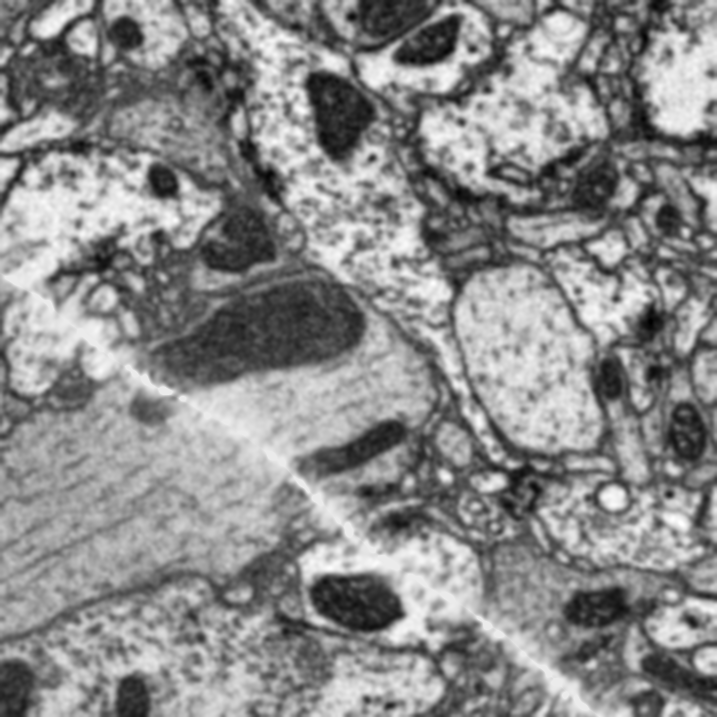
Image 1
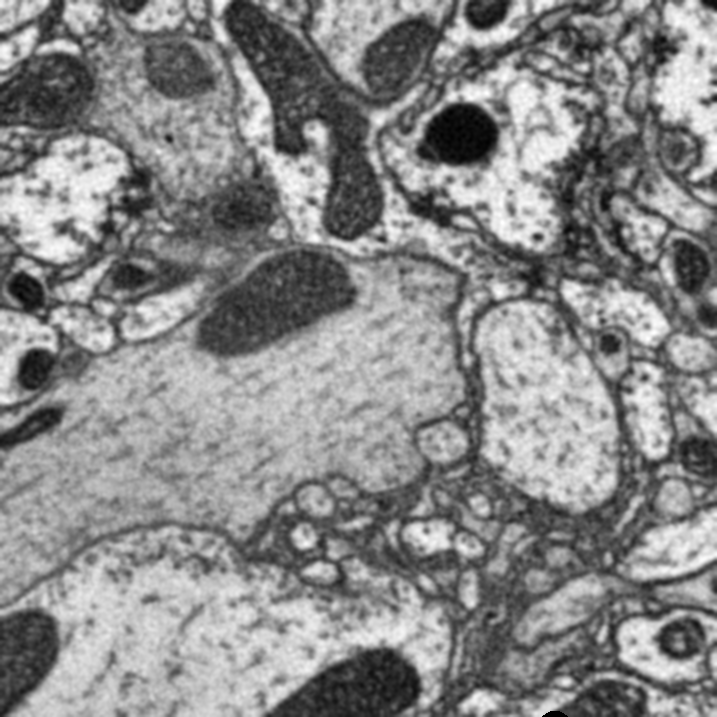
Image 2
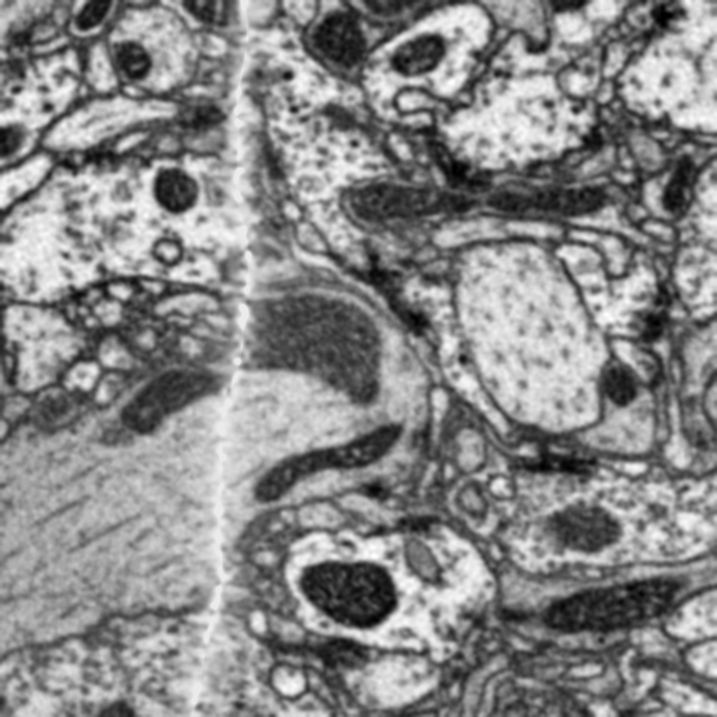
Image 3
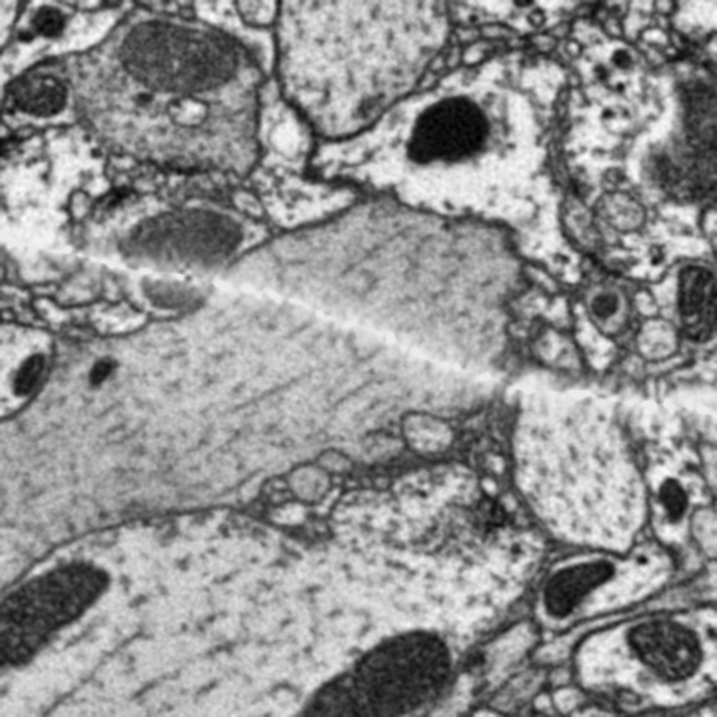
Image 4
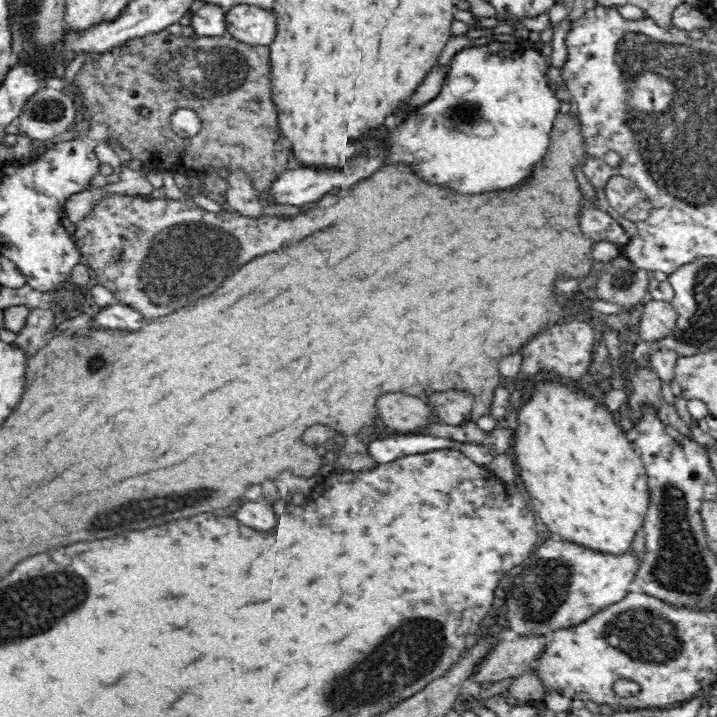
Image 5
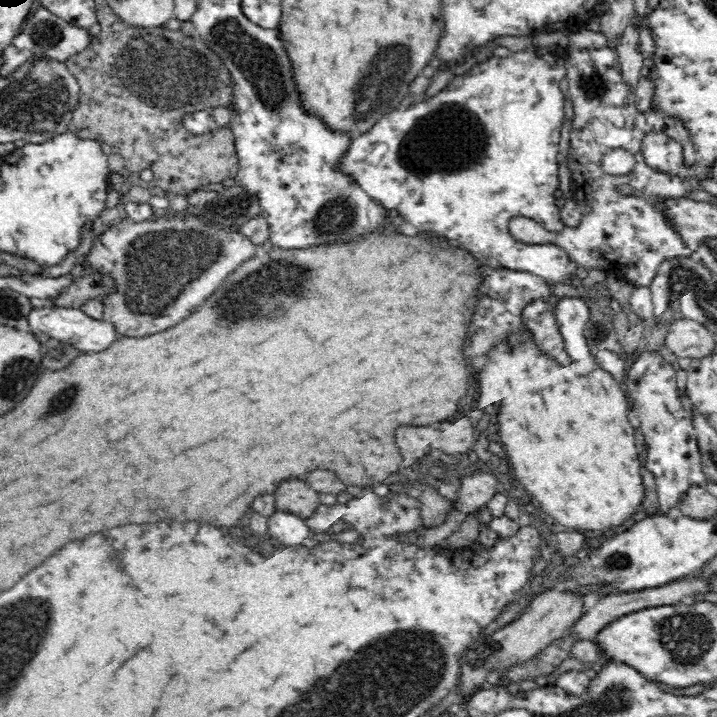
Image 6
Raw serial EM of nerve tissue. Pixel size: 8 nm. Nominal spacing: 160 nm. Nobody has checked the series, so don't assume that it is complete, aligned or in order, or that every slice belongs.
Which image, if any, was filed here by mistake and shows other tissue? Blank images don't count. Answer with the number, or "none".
none

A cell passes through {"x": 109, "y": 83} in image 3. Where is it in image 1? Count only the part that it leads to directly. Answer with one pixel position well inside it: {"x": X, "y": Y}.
{"x": 82, "y": 39}

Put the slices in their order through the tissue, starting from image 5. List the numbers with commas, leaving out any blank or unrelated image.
5, 4, 6, 2, 1, 3

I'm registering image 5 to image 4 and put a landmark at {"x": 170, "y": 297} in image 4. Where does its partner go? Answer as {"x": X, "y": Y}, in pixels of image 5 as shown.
{"x": 160, "y": 311}

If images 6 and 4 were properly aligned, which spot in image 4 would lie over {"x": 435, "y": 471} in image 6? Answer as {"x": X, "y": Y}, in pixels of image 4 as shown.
{"x": 430, "y": 480}

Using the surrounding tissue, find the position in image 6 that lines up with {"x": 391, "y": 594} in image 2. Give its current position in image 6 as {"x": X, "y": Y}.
{"x": 404, "y": 587}

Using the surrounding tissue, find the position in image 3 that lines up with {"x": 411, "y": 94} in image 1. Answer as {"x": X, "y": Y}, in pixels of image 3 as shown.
{"x": 418, "y": 91}

